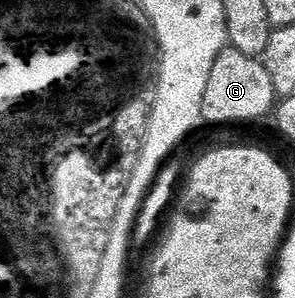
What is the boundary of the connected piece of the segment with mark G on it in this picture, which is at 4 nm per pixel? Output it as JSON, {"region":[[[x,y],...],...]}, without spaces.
{"region":[[[225,48],[217,55],[217,63],[213,63],[213,71],[209,71],[209,84],[203,96],[203,121],[212,121],[215,125],[227,125],[230,121],[255,121],[272,112],[277,105],[277,94],[273,87],[273,79],[269,75],[266,64],[258,57],[241,55],[241,51]]]}

